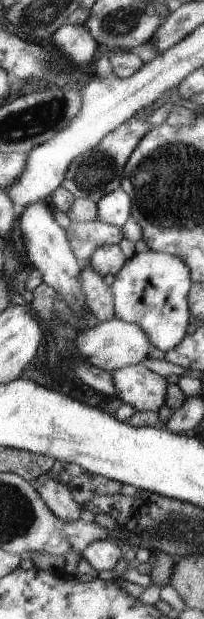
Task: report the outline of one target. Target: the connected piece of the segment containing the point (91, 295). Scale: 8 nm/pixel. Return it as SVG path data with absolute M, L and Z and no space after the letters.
M85 266L82 268L80 280L86 305L99 323L115 318L112 289L105 283L104 277L92 267Z

